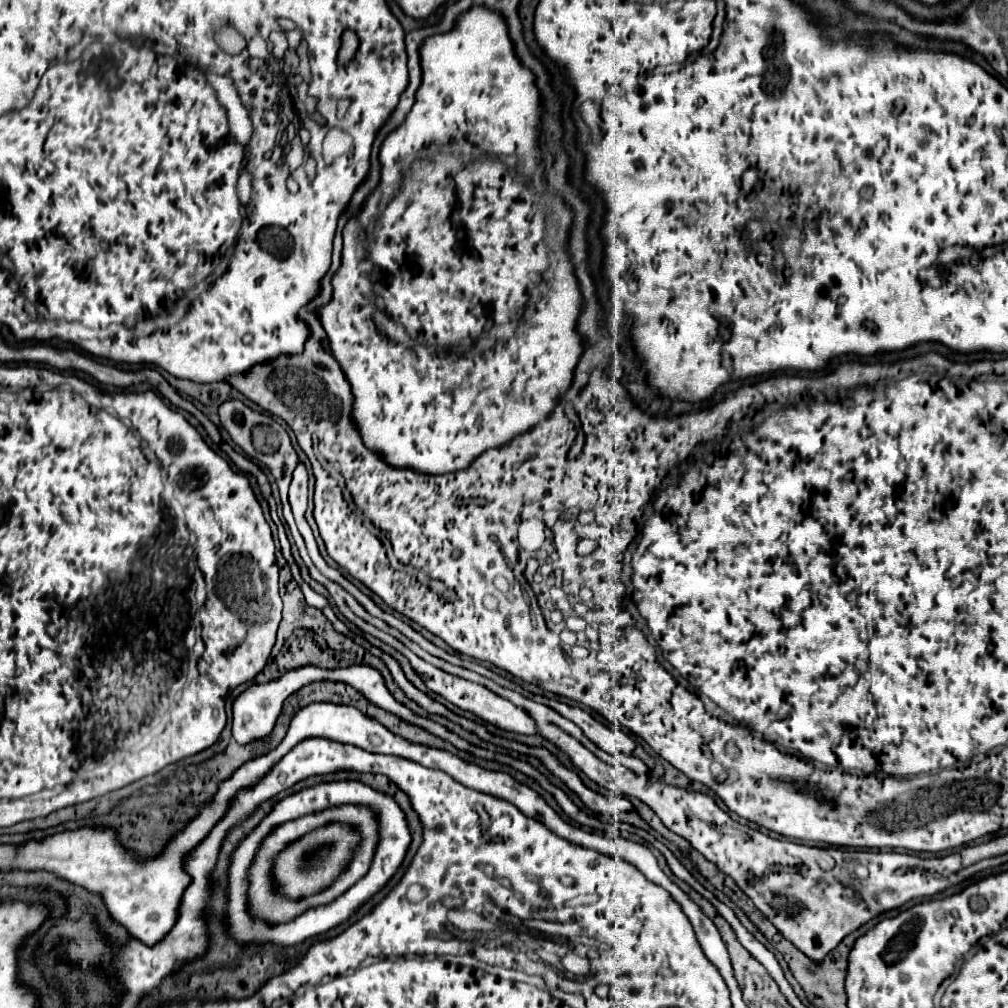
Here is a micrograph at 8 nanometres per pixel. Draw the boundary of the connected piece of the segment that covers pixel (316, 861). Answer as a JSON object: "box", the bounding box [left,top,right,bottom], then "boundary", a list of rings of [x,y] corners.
{"box":[275,824,359,898],"boundary":[[[327,824],[315,830],[313,834],[301,838],[299,842],[291,844],[285,852],[281,852],[279,858],[275,860],[275,878],[279,882],[279,890],[291,898],[301,898],[319,892],[321,888],[329,886],[339,876],[339,872],[343,872],[343,866],[347,866],[351,850],[357,844],[359,844],[357,832],[351,826],[337,824]]]}

